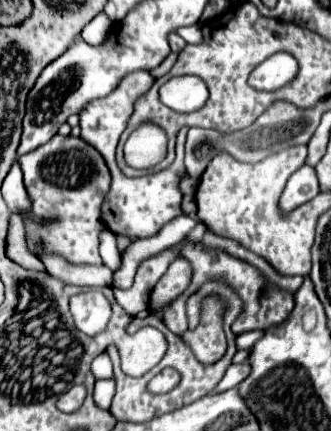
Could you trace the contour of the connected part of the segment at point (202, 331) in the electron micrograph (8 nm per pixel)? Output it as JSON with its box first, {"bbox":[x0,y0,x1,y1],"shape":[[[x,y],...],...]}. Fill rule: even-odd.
{"bbox":[182,297,227,363],"shape":[[[208,297],[208,305],[204,307],[204,313],[205,319],[200,321],[200,325],[182,337],[202,363],[214,363],[227,349],[224,323],[222,323],[222,315],[224,315],[222,299]]]}

